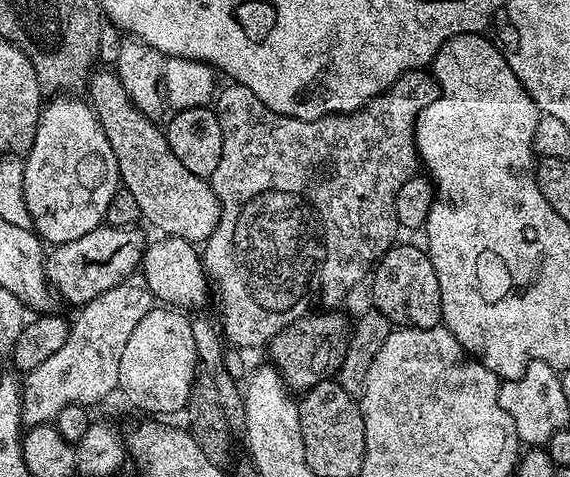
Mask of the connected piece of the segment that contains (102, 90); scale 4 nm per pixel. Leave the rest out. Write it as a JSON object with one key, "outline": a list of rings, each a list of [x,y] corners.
{"outline":[[[98,67],[89,73],[87,81],[88,103],[91,105],[93,113],[97,115],[97,121],[101,124],[101,129],[107,134],[107,142],[111,142],[111,150],[117,159],[117,174],[124,191],[130,192],[135,198],[135,203],[139,205],[141,220],[149,223],[151,227],[158,228],[162,237],[174,236],[189,240],[194,245],[200,245],[209,239],[219,222],[221,207],[219,198],[213,192],[212,183],[206,177],[199,174],[191,174],[171,154],[171,146],[167,142],[164,131],[160,127],[156,128],[154,121],[150,117],[144,116],[141,111],[131,102],[127,90],[123,90],[123,82],[119,82],[116,71]]]}

